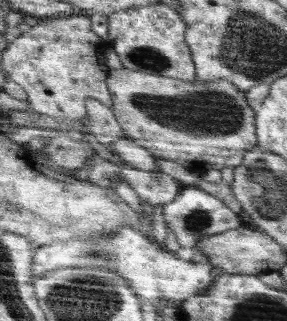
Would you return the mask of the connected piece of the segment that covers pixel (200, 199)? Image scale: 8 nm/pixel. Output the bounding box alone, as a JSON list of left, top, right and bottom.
[163,186,242,249]

